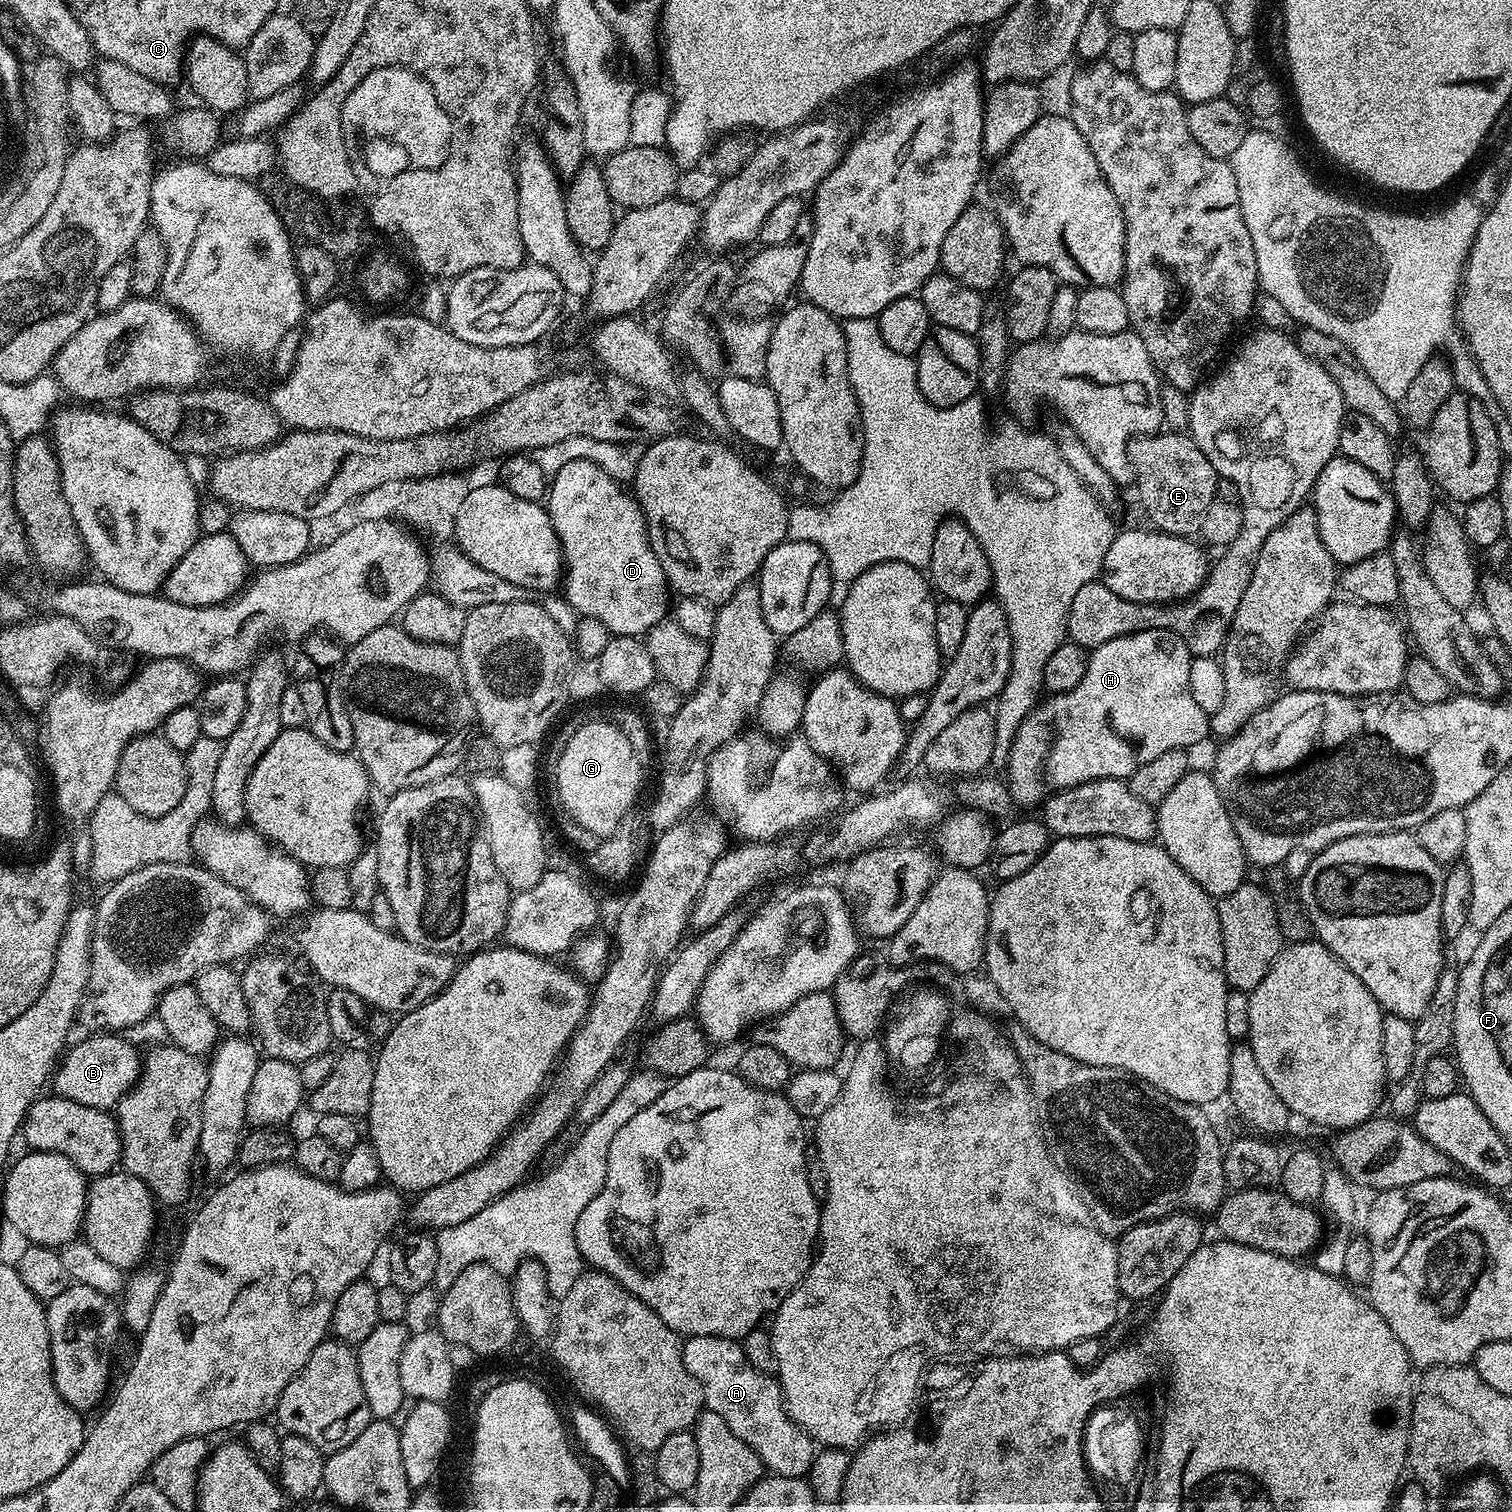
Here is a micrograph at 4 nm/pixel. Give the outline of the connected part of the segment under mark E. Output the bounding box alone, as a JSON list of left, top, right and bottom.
[1128,430,1217,537]

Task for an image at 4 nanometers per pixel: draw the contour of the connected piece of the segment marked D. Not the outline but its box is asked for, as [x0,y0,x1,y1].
[546,460,670,638]

